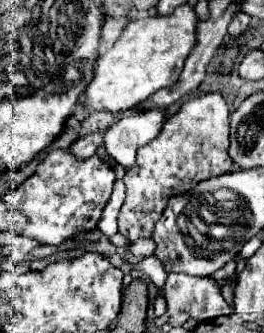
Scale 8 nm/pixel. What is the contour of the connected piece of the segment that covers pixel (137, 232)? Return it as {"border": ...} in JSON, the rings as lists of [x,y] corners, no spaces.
{"border":[[[203,93],[183,103],[183,107],[165,121],[161,133],[137,151],[137,165],[125,173],[127,197],[119,213],[119,233],[129,241],[151,237],[171,195],[187,193],[203,179],[229,173],[233,167],[233,159],[229,157],[229,129],[229,107],[223,95]]]}

